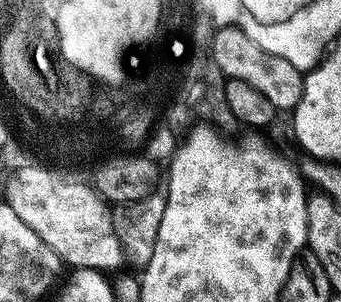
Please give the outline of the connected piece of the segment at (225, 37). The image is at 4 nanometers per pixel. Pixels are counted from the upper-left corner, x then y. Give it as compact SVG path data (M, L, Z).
M218 27L212 35L213 63L222 71L225 79L238 79L247 85L253 85L259 89L259 93L263 93L263 97L267 97L267 101L271 101L271 105L277 107L278 112L292 112L301 100L305 81L303 73L295 69L291 61L283 61L283 57L275 57L259 49L259 45L255 45L255 41L251 41L251 37L247 37L247 33L238 27Z

